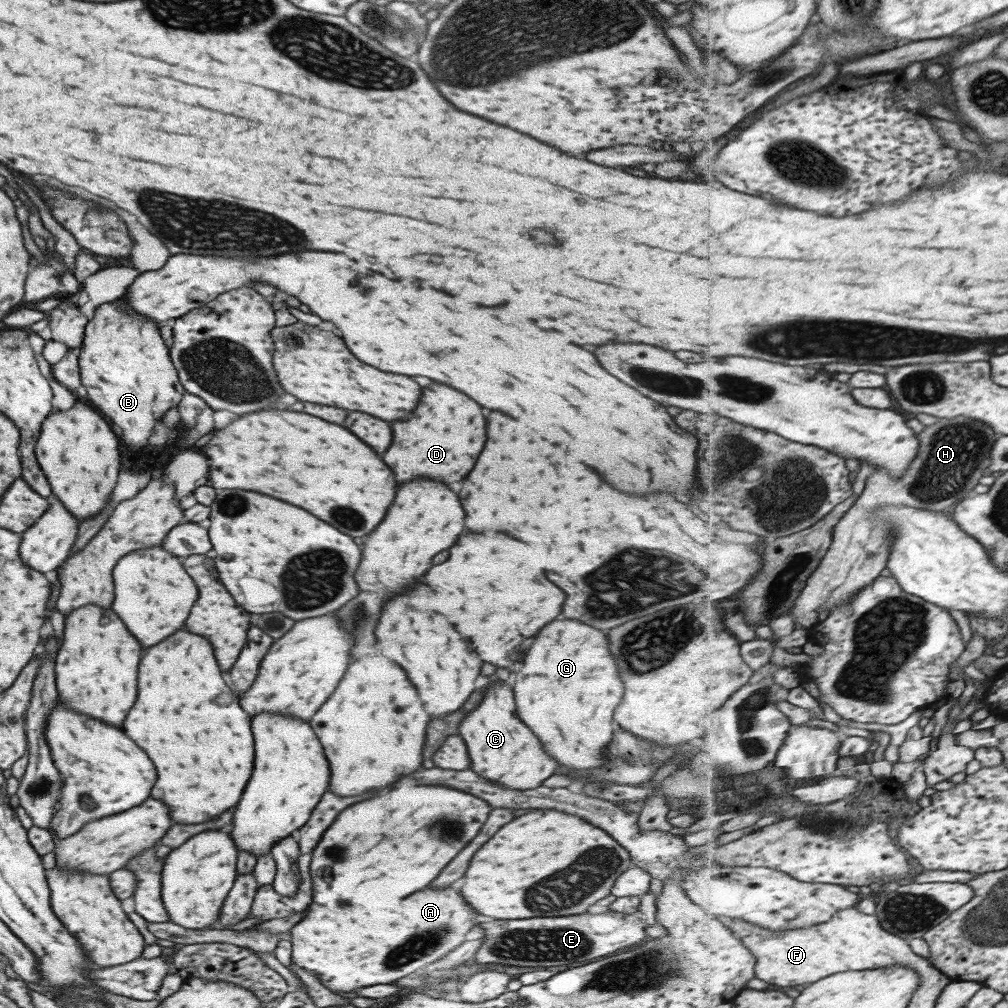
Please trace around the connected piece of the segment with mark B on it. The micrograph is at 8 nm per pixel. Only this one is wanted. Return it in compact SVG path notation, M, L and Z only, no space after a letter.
M66 295L61 297L61 302L55 308L47 312L47 317L51 338L65 344L68 350L78 349L81 394L87 396L93 408L97 408L97 412L105 416L111 426L119 428L121 432L115 434L123 444L133 450L147 445L154 421L160 420L155 418L163 417L165 411L176 408L184 393L169 356L169 347L163 343L157 323L137 314L127 303L122 303L121 299L96 306L91 318L87 319L75 304L67 302Z

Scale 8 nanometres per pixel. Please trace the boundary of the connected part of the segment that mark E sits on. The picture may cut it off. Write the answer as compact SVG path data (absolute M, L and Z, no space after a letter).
M649 890L639 896L639 907L633 914L619 914L619 912L604 909L571 916L495 920L495 922L479 924L485 934L482 937L483 943L475 951L473 960L477 964L575 968L599 959L601 956L610 956L643 943L648 938L645 935L645 927L655 923L655 897Z

